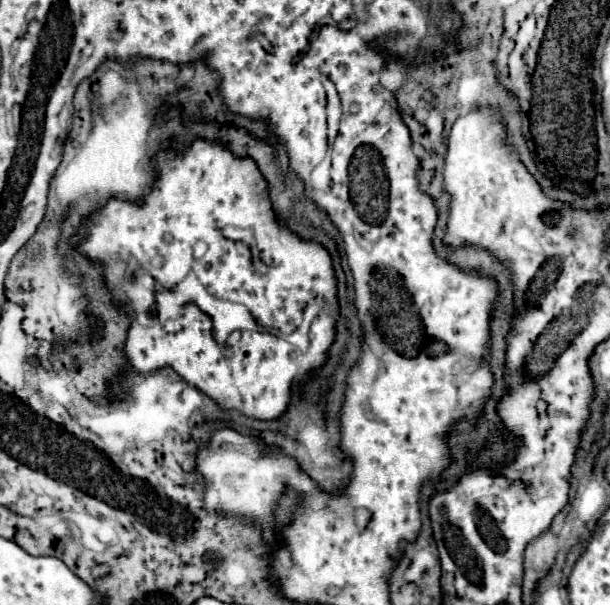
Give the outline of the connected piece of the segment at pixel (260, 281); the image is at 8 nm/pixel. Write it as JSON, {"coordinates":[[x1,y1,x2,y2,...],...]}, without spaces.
{"coordinates":[[195,140,183,154,173,150,161,152,157,164,161,166,161,182,157,182,157,190,153,190,153,194,149,194,141,206,111,198,105,208,93,214,91,222,81,226,79,234,73,236,71,242,81,254,99,258,101,264,105,264,105,280,113,290,115,302,119,302,117,284,123,280,123,272,127,270,125,258,133,256,139,266,137,272,149,272,157,282,161,282,161,288,173,288,187,276,187,272,193,272,213,296,244,304,260,325,274,327,292,337,292,344,289,344,269,332,233,332,225,344,217,344,211,330,211,318,195,304,185,304,181,314,173,320,155,322,151,326,141,326,137,320,133,320,133,326,129,328,129,342,125,342,127,358,133,362,133,366,137,366,137,370,171,366,183,376,185,382,197,386,225,410,241,410,245,416,259,420,279,418,289,404,291,390,295,390,311,370,325,362,327,348,335,338,335,321,339,311,335,300,337,280,331,256,323,246,297,238,285,224,277,222,265,194,265,180,251,158,235,158,219,144]]}

